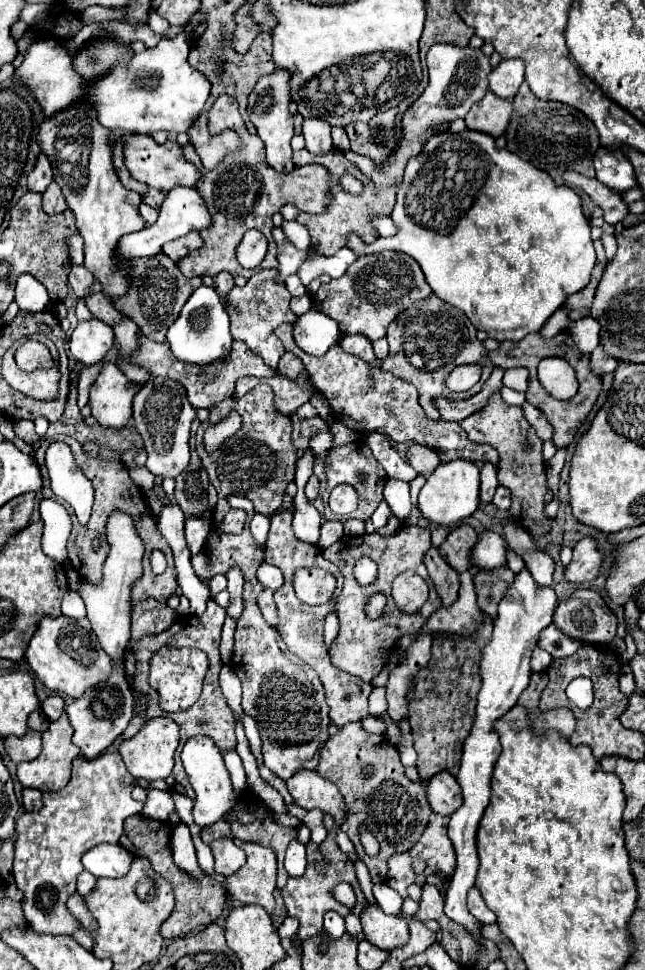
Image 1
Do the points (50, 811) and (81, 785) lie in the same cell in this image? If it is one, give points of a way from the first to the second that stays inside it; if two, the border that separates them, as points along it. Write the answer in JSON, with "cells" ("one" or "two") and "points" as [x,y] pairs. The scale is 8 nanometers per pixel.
{"cells":"one","points":[[50,810]]}

